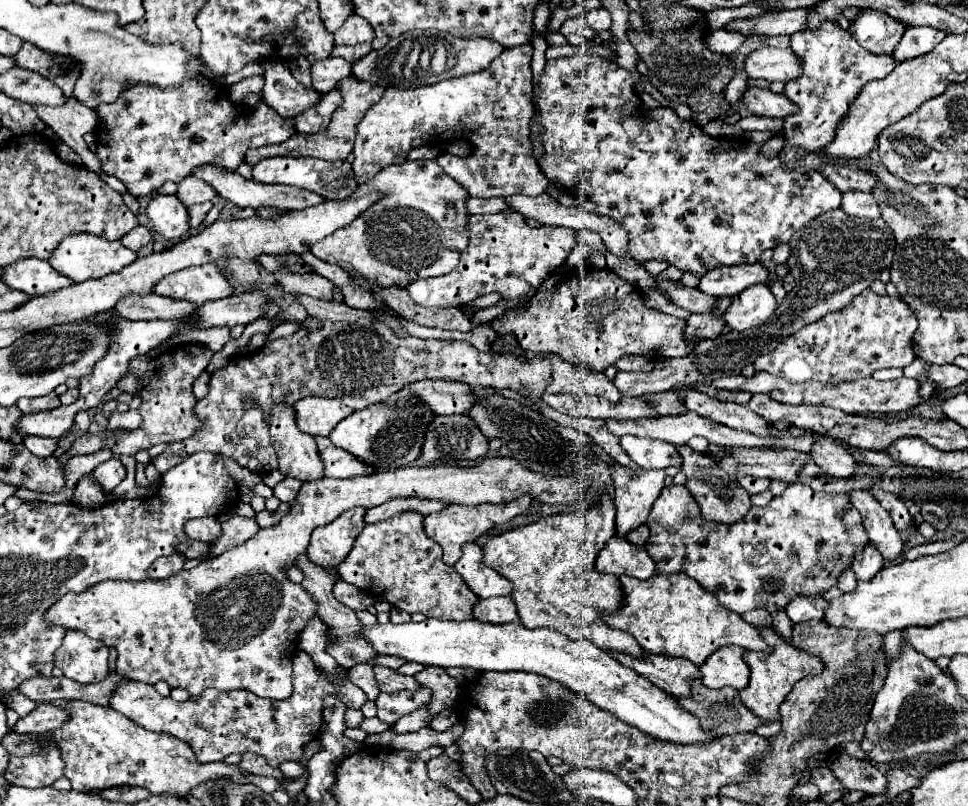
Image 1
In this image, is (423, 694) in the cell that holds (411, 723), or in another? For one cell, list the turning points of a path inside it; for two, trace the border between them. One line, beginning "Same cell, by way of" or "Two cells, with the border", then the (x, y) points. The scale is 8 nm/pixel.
Two cells, with the border (392, 728), (400, 719), (402, 719), (403, 716), (411, 714), (411, 712), (419, 711), (421, 708), (427, 707)

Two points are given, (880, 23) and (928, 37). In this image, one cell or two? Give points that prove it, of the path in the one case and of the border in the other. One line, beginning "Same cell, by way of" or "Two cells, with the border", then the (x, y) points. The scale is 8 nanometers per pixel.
Two cells, with the border (892, 55), (895, 51), (895, 48), (897, 47), (897, 44), (899, 44), (899, 42), (901, 41), (901, 38), (905, 33), (906, 27)

